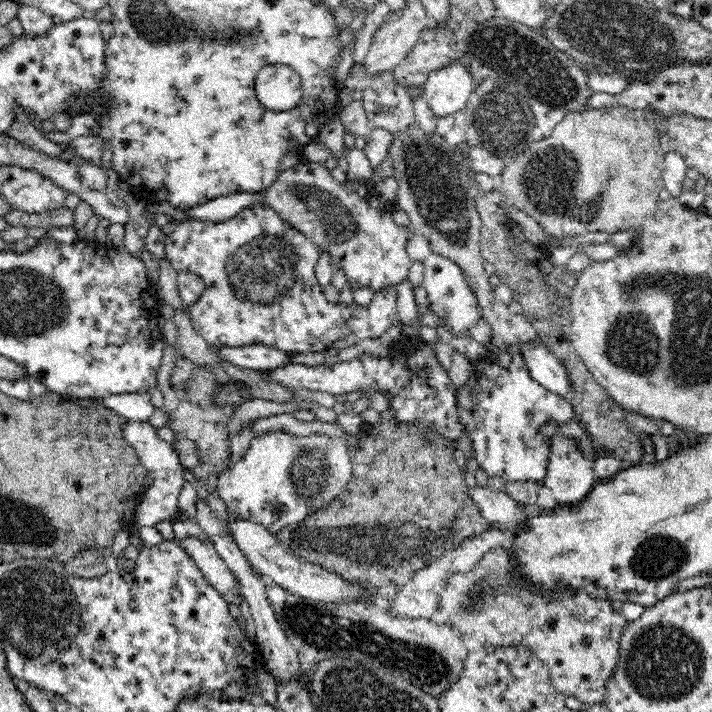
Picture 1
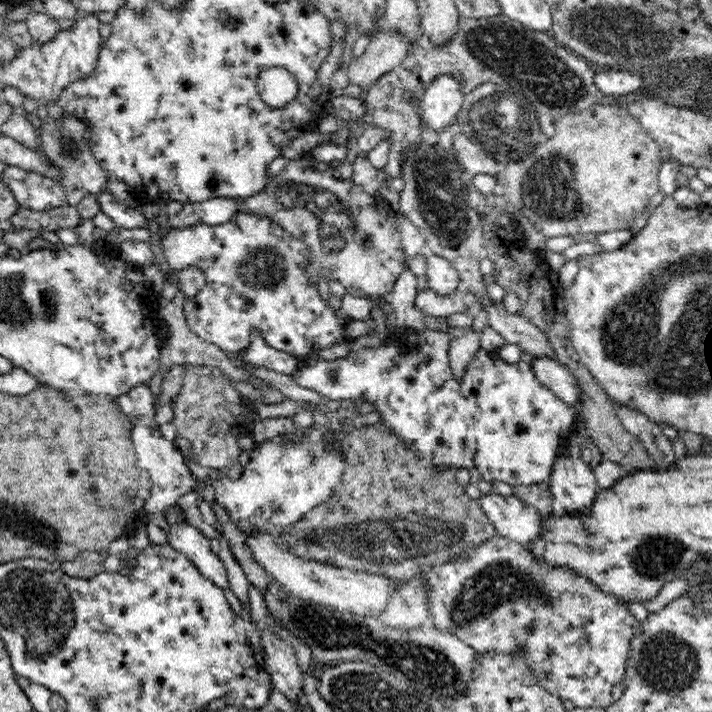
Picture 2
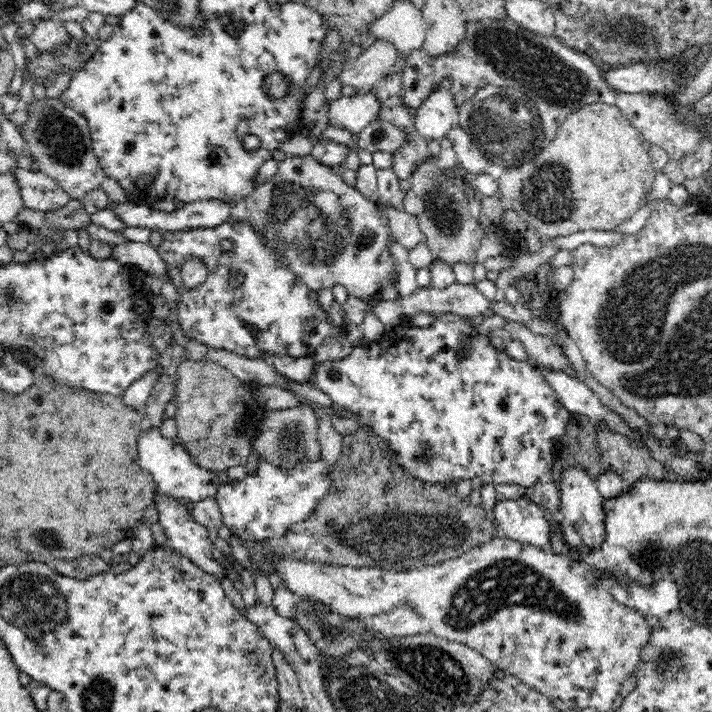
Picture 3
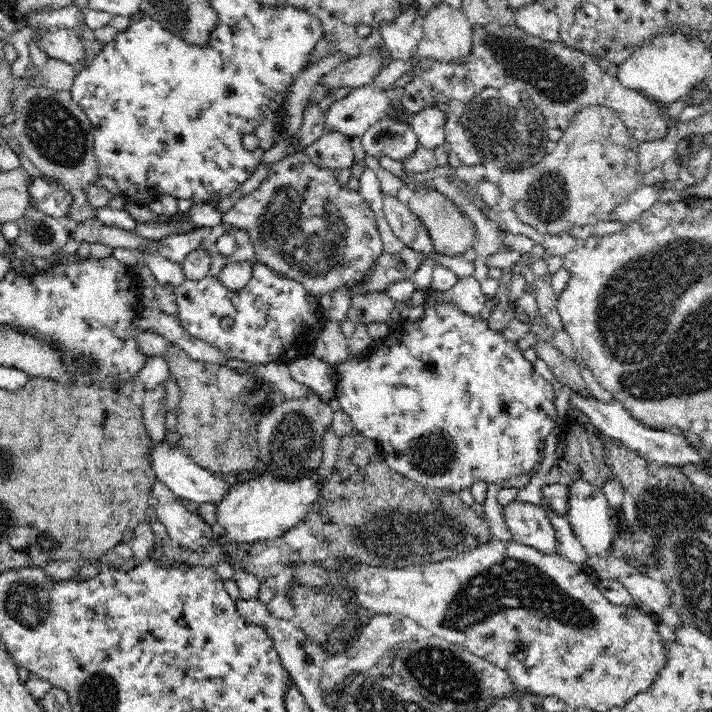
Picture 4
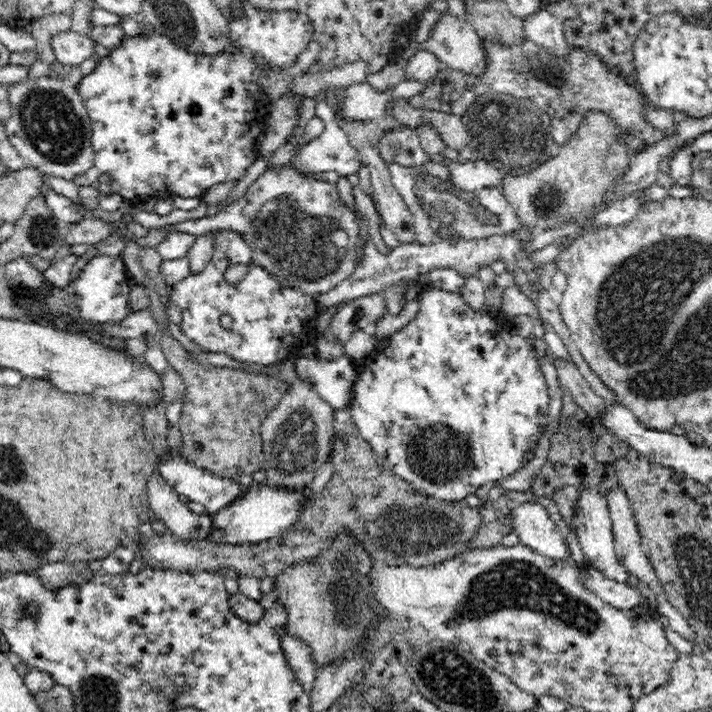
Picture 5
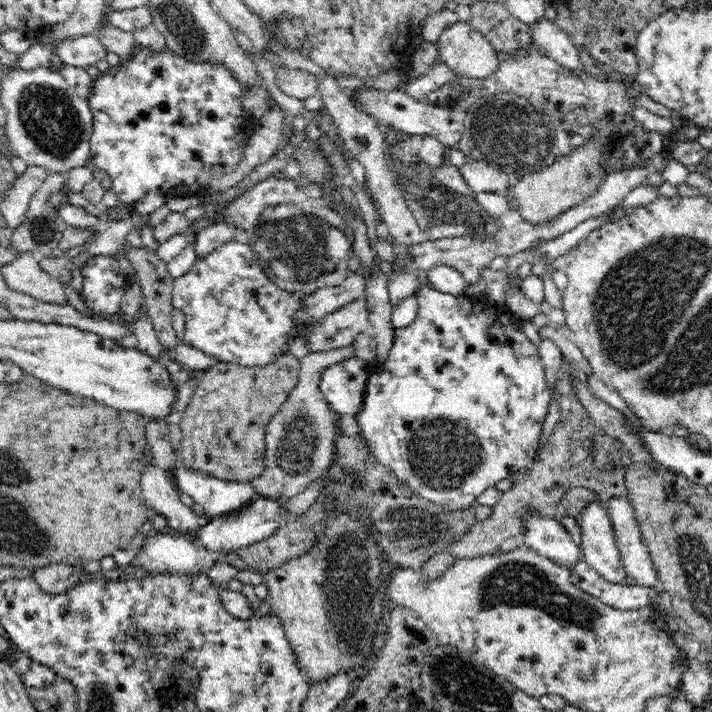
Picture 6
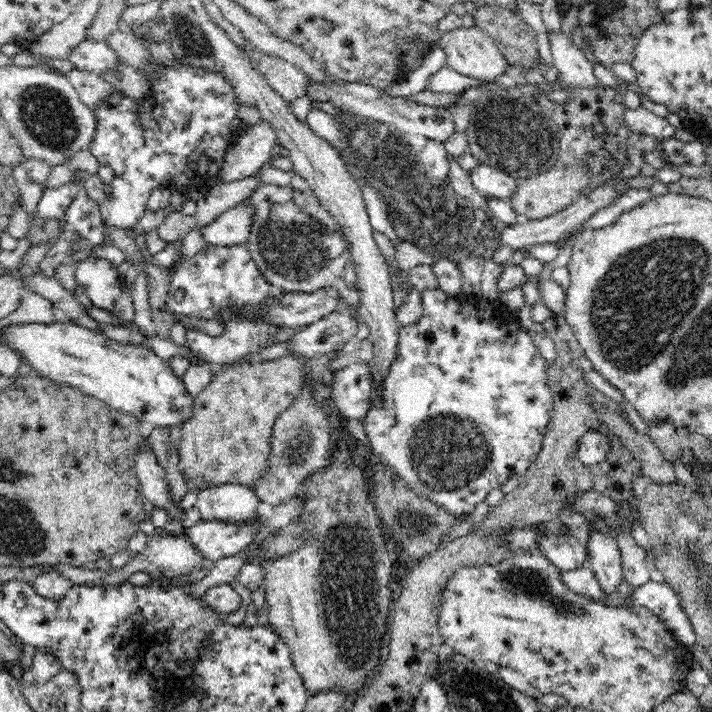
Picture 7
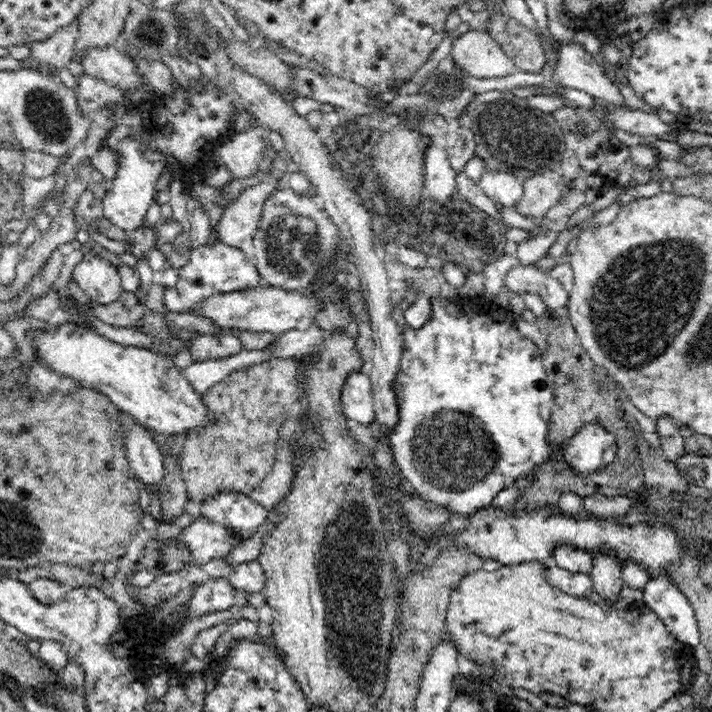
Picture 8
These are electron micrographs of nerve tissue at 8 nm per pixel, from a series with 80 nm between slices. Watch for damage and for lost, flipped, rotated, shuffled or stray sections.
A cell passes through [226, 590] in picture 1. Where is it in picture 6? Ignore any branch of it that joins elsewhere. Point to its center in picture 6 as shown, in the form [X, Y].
[158, 490]

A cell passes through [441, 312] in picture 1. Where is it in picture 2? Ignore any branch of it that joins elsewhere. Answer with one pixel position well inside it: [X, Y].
[442, 277]

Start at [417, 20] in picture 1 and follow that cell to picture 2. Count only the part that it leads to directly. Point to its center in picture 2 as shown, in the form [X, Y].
[386, 51]

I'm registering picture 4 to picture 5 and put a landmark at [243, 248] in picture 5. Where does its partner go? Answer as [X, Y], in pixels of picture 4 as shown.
[243, 248]

